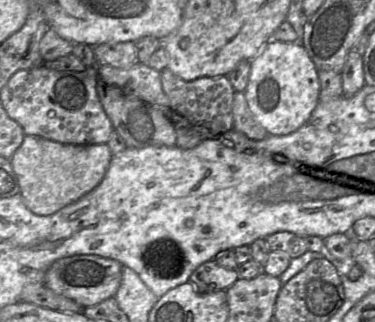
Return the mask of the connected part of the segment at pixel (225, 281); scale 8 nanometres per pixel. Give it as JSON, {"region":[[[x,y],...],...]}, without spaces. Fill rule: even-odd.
{"region":[[[214,259],[200,265],[190,276],[192,283],[200,293],[227,290],[239,280],[236,269],[219,266]]]}

